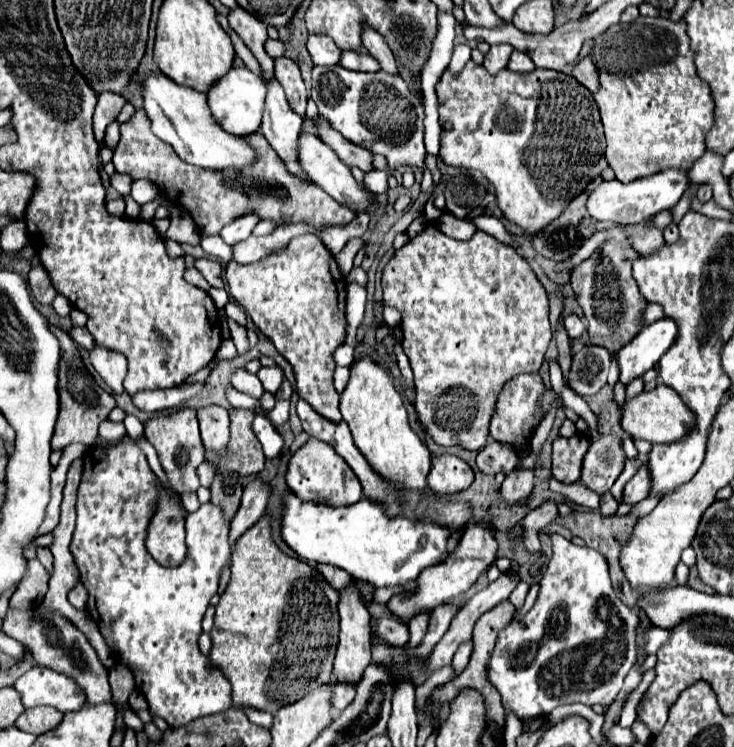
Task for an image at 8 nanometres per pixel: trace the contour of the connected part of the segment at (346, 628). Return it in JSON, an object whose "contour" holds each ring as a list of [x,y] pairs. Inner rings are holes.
{"contour":[[[349,585],[349,589],[341,589],[339,599],[339,617],[341,617],[341,633],[339,633],[339,645],[333,665],[335,681],[341,685],[355,685],[361,675],[365,673],[365,667],[371,663],[371,631],[369,631],[369,611],[357,593],[355,585]]]}

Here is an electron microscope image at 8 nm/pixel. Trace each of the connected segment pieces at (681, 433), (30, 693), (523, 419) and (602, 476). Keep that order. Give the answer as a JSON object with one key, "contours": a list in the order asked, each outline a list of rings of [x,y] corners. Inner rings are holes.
{"contours":[[[[657,385],[653,391],[625,401],[625,405],[621,407],[621,425],[633,439],[645,439],[651,443],[677,443],[693,431],[695,413],[683,403],[683,399],[679,399],[679,395],[671,387]]],[[[35,665],[21,675],[13,687],[21,695],[21,701],[27,709],[51,705],[57,711],[67,713],[81,709],[85,703],[85,693],[69,677],[41,665]]],[[[529,373],[529,375],[517,375],[513,377],[501,391],[497,399],[497,409],[491,419],[491,437],[499,443],[511,445],[515,451],[527,451],[531,437],[537,429],[537,425],[543,421],[541,413],[541,397],[545,393],[545,383],[539,373]]],[[[599,435],[591,439],[591,447],[583,459],[581,483],[599,495],[609,491],[617,475],[623,471],[625,451],[621,439],[615,435]]]]}

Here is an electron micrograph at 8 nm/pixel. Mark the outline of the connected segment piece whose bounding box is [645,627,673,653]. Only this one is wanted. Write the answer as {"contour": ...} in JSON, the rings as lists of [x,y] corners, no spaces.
{"contour":[[[653,627],[653,631],[649,631],[649,643],[645,645],[645,651],[657,653],[657,649],[671,639],[671,633],[673,633],[671,629],[657,629],[657,627]]]}

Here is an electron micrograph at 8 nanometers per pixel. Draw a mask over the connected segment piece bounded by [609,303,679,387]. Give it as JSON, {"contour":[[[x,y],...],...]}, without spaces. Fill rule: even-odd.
{"contour":[[[653,303],[653,305],[647,307],[647,311],[645,311],[645,323],[647,323],[647,327],[643,327],[639,331],[639,335],[631,343],[627,343],[617,355],[611,357],[613,363],[611,363],[611,369],[609,369],[609,387],[615,387],[617,381],[621,381],[623,385],[627,385],[629,381],[645,375],[649,369],[653,369],[659,363],[661,355],[665,355],[665,351],[669,351],[669,347],[675,343],[675,339],[679,335],[679,327],[677,327],[675,319],[671,319],[671,317],[663,317],[661,319],[661,317],[663,317],[663,307],[661,305]],[[615,359],[617,359],[617,363],[615,363]],[[617,365],[619,365],[619,379],[617,379]]]}

